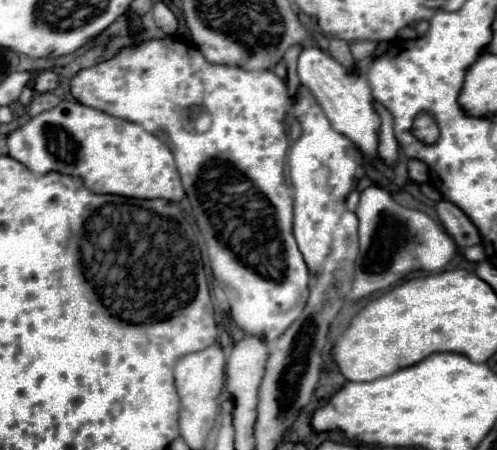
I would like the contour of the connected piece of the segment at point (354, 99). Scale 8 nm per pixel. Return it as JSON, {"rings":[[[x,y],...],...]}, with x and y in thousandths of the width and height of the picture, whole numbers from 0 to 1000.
{"rings":[[[720,91],[720,96],[704,100],[708,122],[716,131],[716,149],[720,149],[716,162],[700,162],[684,140],[676,140],[644,104],[616,104],[616,109],[608,109],[608,118],[600,127],[604,184],[624,198],[624,207],[632,211],[640,233],[652,242],[668,282],[676,291],[684,291],[688,300],[696,300],[704,313],[712,313],[724,327],[724,336],[744,353],[757,349],[757,291],[765,282],[765,260],[748,238],[753,216],[744,207],[736,162],[748,140],[748,118],[753,118],[757,100],[761,96],[748,96],[748,91]]]}

